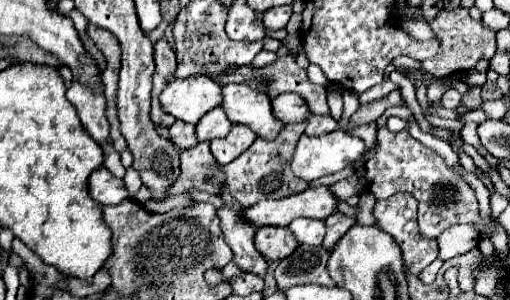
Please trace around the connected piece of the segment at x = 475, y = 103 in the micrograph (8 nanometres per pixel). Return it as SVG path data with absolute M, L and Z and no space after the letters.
M469 85L469 89L469 92L462 97L460 102L465 108L464 113L477 109L482 103L481 86Z

